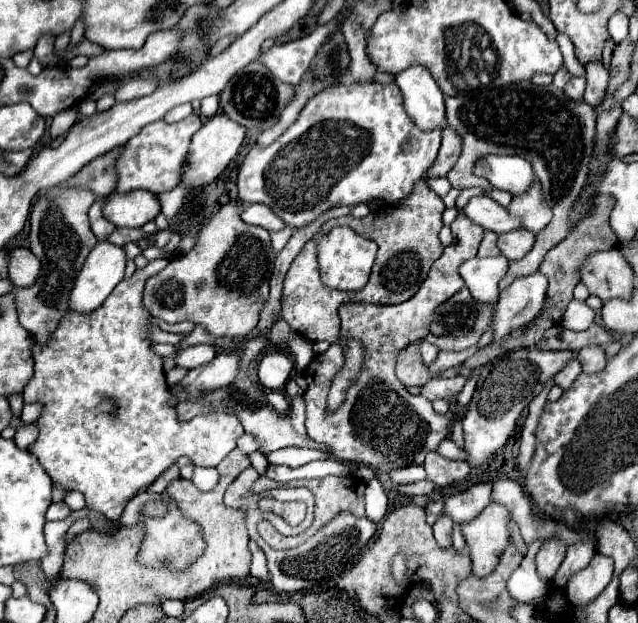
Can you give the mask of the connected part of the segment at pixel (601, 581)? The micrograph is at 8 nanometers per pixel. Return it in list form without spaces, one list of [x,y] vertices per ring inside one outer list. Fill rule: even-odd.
[[[596,553],[594,559],[590,561],[590,565],[569,580],[565,596],[570,605],[574,605],[574,607],[586,605],[596,595],[600,595],[612,579],[612,569],[614,569],[612,559]]]

